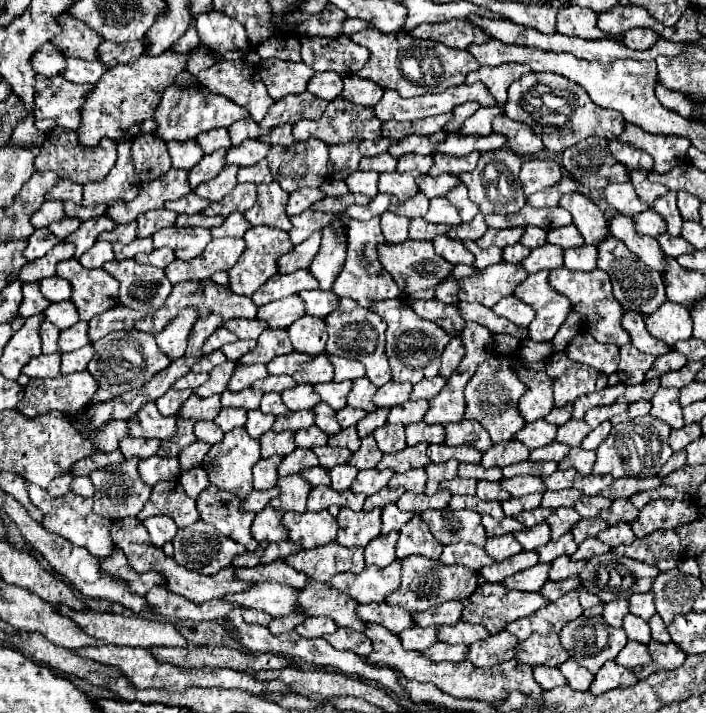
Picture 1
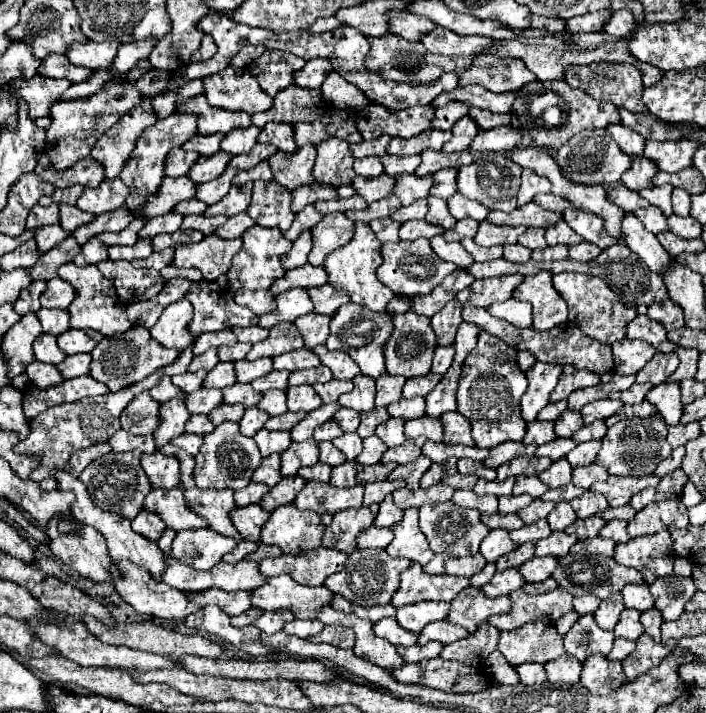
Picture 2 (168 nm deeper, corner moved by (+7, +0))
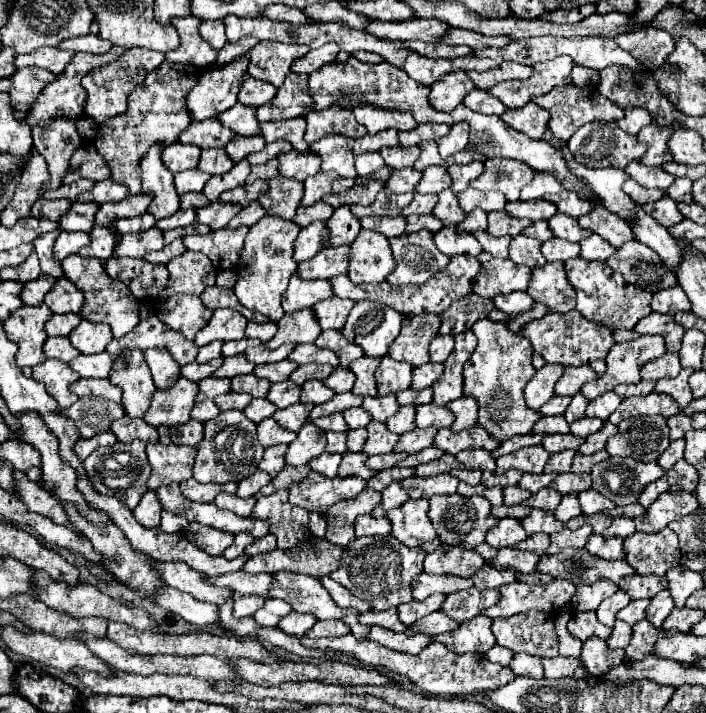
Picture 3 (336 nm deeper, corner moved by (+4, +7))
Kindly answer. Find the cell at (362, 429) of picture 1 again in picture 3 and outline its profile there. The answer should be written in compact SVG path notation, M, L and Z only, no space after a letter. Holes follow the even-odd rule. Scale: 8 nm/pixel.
M394 394L390 396L376 396L376 398L364 398L362 408L378 422L386 422L392 414L396 414L398 410L398 402L394 398Z

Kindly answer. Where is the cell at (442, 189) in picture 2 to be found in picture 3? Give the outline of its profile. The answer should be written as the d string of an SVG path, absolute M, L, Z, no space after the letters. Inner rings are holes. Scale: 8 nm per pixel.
M470 162L470 164L454 164L454 166L448 166L448 174L452 178L452 190L454 194L460 194L468 188L468 184L478 178L484 170L484 164L482 162Z

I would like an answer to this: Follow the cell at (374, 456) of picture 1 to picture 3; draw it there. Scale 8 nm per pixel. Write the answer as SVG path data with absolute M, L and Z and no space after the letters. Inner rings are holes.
M372 420L366 430L368 430L368 440L366 440L362 452L368 454L368 456L392 452L394 444L396 444L398 438L400 438L398 434L392 434L392 432L386 428L386 424L380 424L380 422L376 422L376 420Z

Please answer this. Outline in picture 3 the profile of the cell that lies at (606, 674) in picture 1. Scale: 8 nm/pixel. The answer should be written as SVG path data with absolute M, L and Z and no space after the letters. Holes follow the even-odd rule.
M596 636L588 638L582 646L582 664L592 678L602 678L622 662L624 662L624 650L612 650L604 640Z

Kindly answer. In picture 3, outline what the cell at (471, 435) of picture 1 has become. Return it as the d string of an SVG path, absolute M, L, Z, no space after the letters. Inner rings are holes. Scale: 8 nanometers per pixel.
M462 396L458 400L452 400L448 404L448 410L452 410L452 414L456 416L454 424L450 426L454 432L460 432L464 428L470 428L476 424L476 412L478 412L478 406L476 406L476 400L474 398L468 398L468 396Z

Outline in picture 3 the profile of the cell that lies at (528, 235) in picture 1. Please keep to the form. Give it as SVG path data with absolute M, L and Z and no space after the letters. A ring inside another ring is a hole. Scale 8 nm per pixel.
M534 222L528 230L524 230L524 236L532 236L532 238L536 238L536 240L540 240L540 242L546 242L546 240L550 240L554 234L548 230L548 222Z

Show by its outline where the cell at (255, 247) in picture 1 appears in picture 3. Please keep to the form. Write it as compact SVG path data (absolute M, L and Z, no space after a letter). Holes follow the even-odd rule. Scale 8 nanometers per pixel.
M264 216L254 226L250 226L250 232L244 240L244 248L238 260L238 266L234 268L238 274L238 282L234 286L234 294L238 296L240 304L248 310L256 310L270 320L278 320L284 316L284 310L280 306L282 294L288 286L290 276L296 272L296 262L292 258L292 242L296 240L300 232L300 226L294 222L288 222L278 216Z

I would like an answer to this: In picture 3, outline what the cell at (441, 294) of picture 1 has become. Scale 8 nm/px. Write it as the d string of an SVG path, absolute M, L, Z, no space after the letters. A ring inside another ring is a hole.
M456 256L450 258L450 264L436 272L424 286L392 286L388 282L382 282L380 286L366 286L366 290L362 286L356 286L354 282L348 282L348 276L336 276L330 280L334 296L338 298L350 298L354 302L358 300L376 300L376 302L384 302L386 306L398 310L400 314L442 314L454 300L462 298L464 294L468 294L472 290L472 280L476 278L480 270L480 262L474 256Z

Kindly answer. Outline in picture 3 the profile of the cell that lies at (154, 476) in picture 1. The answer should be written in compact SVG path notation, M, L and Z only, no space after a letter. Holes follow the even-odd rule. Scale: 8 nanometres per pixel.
M146 444L148 462L152 468L148 486L156 490L168 482L184 482L192 478L192 464L196 456L196 448L178 446L178 444Z

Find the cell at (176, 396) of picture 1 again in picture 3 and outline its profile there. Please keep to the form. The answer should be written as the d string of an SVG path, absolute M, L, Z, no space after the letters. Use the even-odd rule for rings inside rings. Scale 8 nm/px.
M146 350L144 358L146 358L146 364L150 366L156 388L166 390L166 388L176 384L176 380L180 378L180 366L176 366L176 362L172 360L172 356L168 352Z

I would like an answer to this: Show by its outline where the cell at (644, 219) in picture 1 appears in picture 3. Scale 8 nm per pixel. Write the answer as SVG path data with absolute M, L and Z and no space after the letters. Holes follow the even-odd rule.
M662 196L658 202L652 202L652 204L644 204L642 206L646 210L646 214L650 214L658 224L670 228L678 222L684 220L684 216L680 214L676 202L670 198L670 196Z

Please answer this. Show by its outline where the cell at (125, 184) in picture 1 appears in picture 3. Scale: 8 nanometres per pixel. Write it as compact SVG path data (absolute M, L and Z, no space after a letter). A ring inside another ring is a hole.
M112 178L96 182L94 188L90 192L80 194L78 202L96 202L96 204L104 204L104 202L120 202L128 198L128 188L124 184L114 182Z

